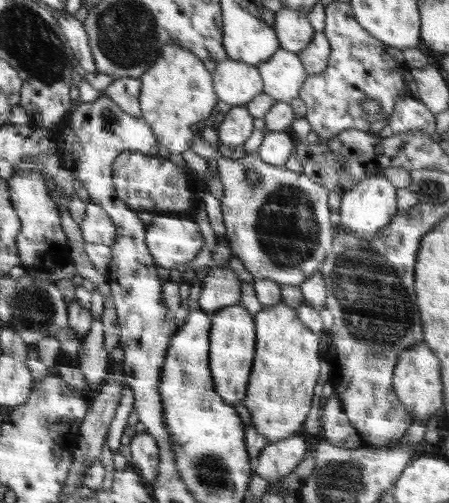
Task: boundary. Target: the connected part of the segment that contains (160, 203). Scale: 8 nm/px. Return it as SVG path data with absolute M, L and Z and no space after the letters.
M124 151L113 164L113 183L117 194L135 211L159 213L184 213L194 215L198 199L192 191L188 173L169 159L147 155L140 151Z

